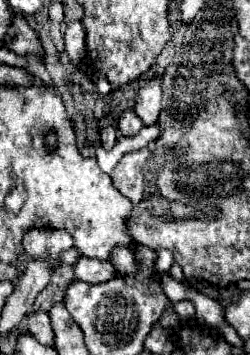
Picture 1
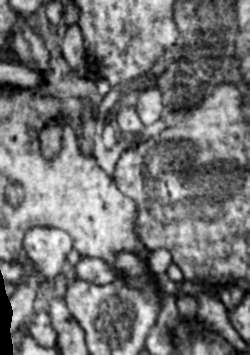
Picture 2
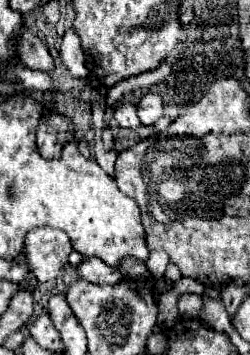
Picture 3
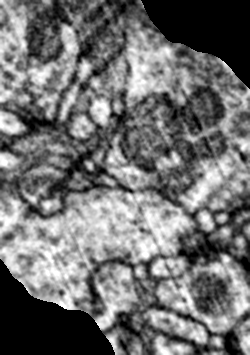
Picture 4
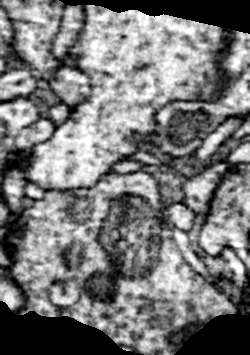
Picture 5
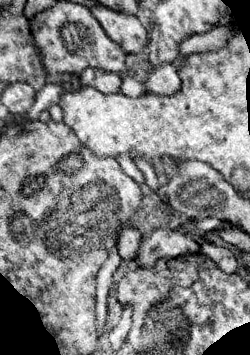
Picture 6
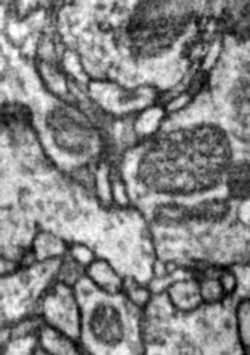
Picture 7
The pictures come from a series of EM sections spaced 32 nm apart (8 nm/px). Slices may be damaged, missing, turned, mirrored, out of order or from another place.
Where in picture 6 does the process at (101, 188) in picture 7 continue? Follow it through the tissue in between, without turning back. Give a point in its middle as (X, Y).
(149, 176)

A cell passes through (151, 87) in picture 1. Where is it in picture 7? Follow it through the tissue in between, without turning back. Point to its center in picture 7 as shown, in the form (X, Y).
(146, 125)

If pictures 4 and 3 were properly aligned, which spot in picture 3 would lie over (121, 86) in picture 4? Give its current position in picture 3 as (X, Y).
(182, 106)

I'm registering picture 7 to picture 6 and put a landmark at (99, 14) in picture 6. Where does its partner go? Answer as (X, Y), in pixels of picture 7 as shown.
(77, 336)

